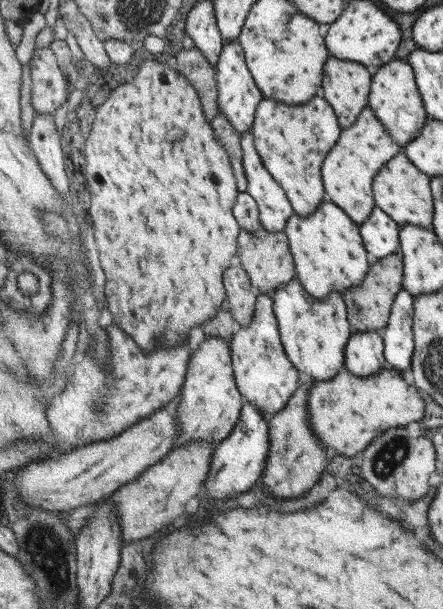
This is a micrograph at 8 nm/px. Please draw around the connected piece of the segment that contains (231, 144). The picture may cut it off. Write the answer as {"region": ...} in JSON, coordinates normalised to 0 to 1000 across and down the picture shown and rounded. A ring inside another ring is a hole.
{"region":[[[492,186],[474,204],[481,207],[485,227],[503,236],[503,243],[517,253],[517,266],[521,266],[521,276],[526,276],[535,314],[540,317],[558,314],[560,297],[546,269],[546,238],[542,236],[546,222],[499,186]]]}

